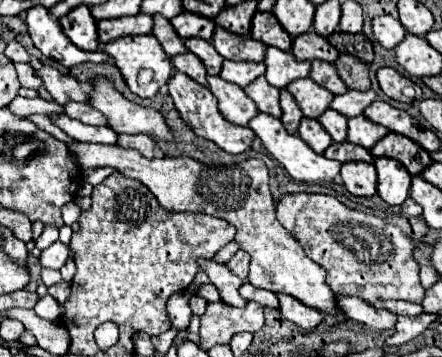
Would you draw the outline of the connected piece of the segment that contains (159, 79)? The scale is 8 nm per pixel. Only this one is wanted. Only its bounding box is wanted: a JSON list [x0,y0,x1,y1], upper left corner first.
[103,34,175,98]

